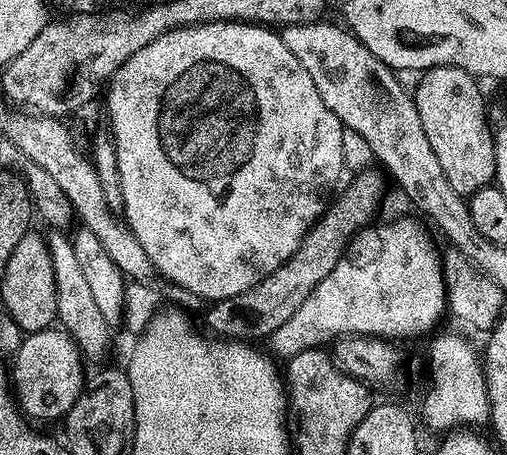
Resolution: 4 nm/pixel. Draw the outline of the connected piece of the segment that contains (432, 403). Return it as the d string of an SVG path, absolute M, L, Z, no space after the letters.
M443 332L431 344L431 385L427 388L427 393L423 396L423 420L438 434L446 433L448 430L458 429L460 426L479 426L475 424L486 425L491 415L491 403L487 397L487 378L483 370L483 361L480 353L475 353L475 348L463 336L458 336L455 332Z

